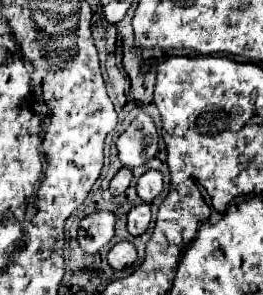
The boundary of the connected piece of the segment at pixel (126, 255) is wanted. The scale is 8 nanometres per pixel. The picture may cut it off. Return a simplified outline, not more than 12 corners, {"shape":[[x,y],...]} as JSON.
{"shape":[[131,242],[115,244],[107,258],[113,270],[135,264],[137,250]]}

